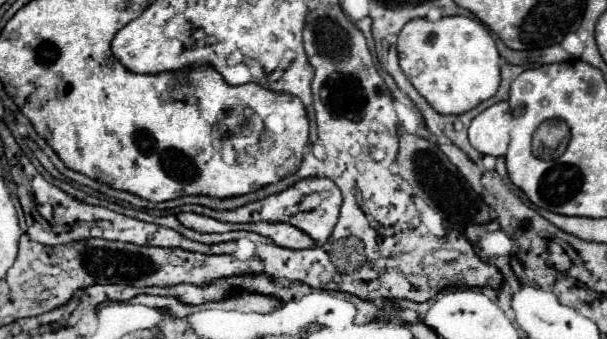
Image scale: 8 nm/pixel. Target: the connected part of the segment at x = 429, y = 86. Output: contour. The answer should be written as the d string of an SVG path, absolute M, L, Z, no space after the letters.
M445 16L437 22L429 22L425 18L411 20L405 24L405 28L399 34L397 42L399 50L399 64L405 76L411 80L411 84L417 88L417 92L439 112L439 114L465 114L477 104L489 100L495 96L501 76L501 58L497 52L495 40L487 26L483 26L479 20L467 18L467 16Z

